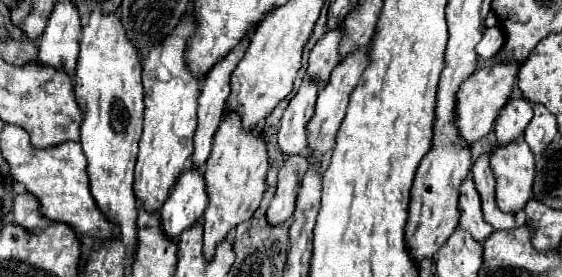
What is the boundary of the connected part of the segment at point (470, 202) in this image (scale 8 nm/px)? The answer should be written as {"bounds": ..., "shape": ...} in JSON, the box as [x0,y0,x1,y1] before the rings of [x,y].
{"bounds":[459,177,493,241],"shape":[[[467,177],[461,183],[459,191],[461,191],[461,195],[459,195],[459,215],[461,215],[459,217],[459,227],[469,231],[473,235],[473,239],[485,241],[493,233],[493,227],[483,221],[481,199],[479,199],[479,193],[475,191],[473,179]]]}

